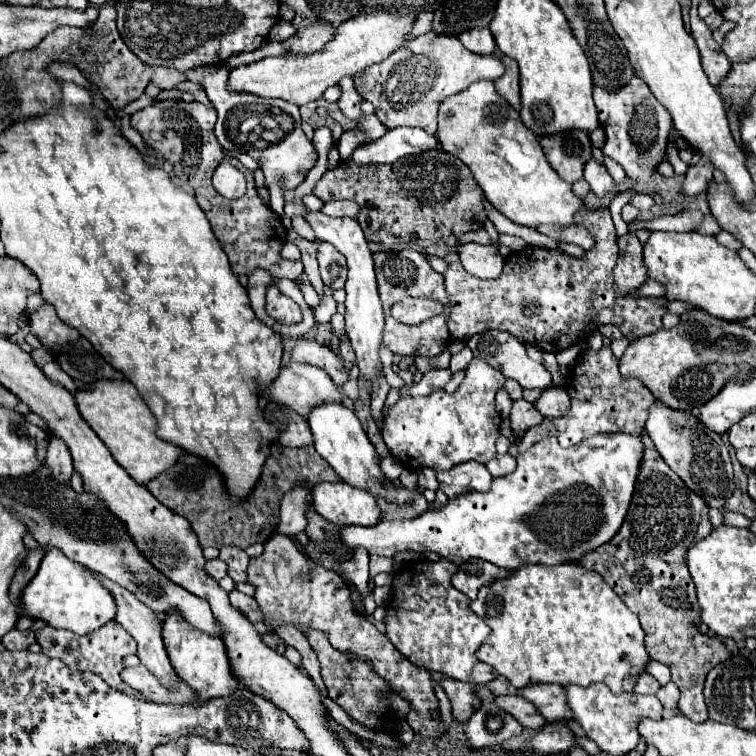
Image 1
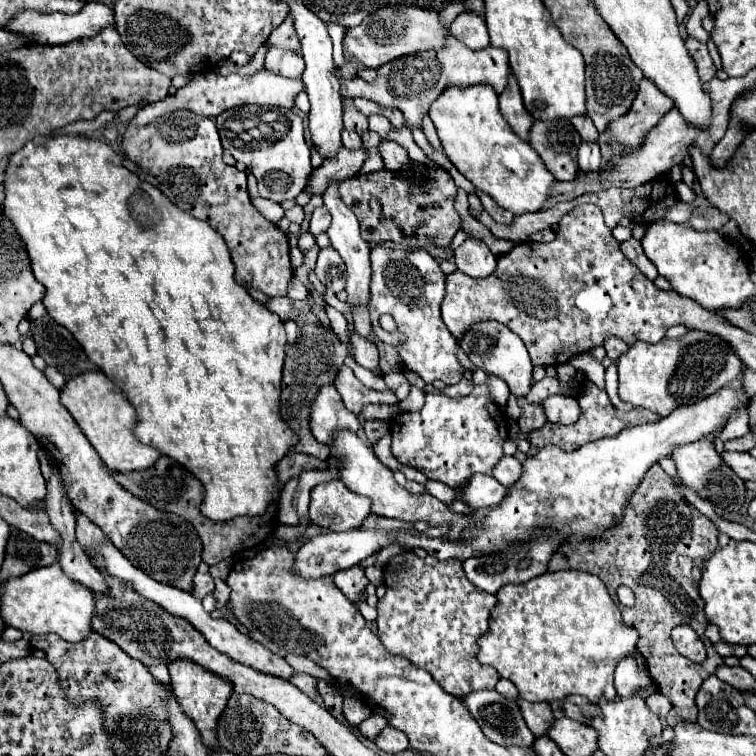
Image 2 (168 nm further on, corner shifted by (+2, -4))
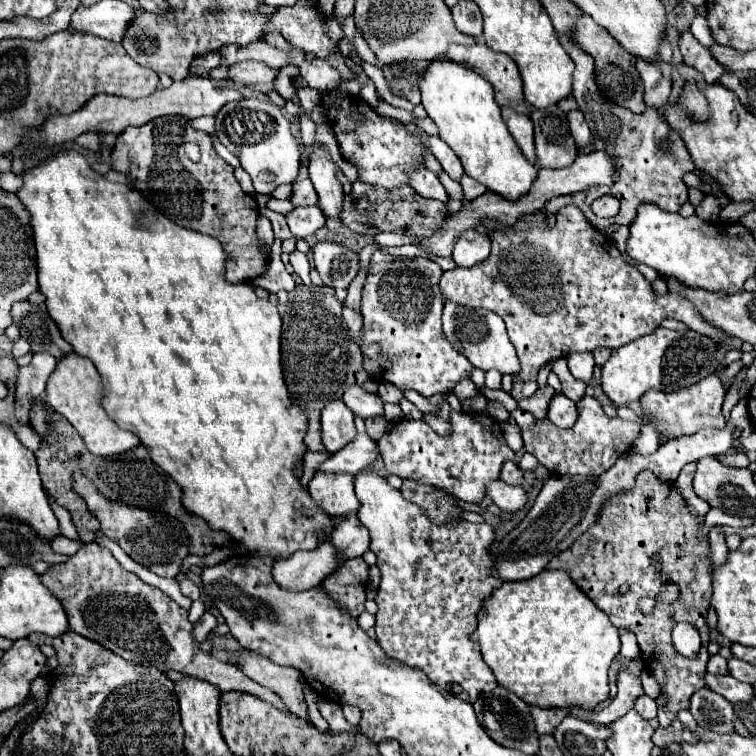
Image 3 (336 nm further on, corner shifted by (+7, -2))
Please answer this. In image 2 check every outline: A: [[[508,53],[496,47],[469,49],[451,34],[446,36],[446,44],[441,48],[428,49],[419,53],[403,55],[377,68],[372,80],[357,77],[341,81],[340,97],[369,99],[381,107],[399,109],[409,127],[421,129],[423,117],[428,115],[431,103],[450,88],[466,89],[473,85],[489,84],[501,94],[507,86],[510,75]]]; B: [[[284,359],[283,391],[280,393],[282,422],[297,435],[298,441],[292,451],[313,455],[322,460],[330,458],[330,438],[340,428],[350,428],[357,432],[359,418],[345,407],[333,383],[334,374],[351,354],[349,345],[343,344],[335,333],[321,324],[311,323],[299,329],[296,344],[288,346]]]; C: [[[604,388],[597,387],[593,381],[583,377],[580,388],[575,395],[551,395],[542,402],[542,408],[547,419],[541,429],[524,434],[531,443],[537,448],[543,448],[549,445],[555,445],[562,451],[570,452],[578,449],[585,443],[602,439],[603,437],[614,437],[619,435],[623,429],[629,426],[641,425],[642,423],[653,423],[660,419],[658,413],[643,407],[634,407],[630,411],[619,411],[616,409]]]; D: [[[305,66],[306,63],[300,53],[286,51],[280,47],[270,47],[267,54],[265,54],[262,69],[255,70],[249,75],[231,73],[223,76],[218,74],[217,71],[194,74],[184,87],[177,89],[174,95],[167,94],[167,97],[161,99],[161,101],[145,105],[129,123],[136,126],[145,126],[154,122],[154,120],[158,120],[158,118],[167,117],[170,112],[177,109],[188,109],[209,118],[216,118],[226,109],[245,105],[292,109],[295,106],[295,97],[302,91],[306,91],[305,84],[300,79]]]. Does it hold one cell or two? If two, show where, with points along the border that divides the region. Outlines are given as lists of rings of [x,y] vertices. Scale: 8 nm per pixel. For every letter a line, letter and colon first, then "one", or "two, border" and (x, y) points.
A: one
B: two, border (331, 384), (323, 383), (314, 392), (309, 402), (306, 420), (312, 436), (329, 445)
C: two, border (575, 395), (579, 408), (576, 421), (571, 424), (548, 422)
D: two, border (263, 68), (287, 77), (299, 78)

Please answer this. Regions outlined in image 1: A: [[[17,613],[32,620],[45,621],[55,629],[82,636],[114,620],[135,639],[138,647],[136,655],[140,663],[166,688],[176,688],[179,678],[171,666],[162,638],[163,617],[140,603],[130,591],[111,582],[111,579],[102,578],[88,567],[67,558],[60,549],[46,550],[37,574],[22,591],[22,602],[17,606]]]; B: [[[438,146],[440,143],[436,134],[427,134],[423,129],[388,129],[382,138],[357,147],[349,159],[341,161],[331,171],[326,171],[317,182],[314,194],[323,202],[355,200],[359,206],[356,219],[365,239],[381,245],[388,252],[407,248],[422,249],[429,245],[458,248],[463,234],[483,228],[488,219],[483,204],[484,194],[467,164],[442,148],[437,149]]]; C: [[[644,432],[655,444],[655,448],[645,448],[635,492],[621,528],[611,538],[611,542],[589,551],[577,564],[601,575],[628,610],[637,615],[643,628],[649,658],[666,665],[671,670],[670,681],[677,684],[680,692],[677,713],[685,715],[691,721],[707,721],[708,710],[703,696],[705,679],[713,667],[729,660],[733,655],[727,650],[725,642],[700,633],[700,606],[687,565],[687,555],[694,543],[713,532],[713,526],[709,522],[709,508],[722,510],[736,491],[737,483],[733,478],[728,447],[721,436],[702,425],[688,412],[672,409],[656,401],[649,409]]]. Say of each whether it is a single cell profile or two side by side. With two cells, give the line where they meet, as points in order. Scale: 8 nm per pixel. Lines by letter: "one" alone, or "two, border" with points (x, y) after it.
A: two, border (96, 574), (95, 577), (112, 594), (116, 607), (114, 620)
B: two, border (436, 148), (430, 148), (416, 154), (409, 154), (385, 164), (359, 165), (345, 161)
C: two, border (655, 448), (664, 462), (682, 482), (710, 507)

